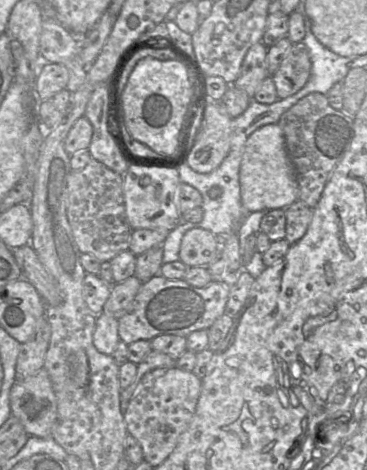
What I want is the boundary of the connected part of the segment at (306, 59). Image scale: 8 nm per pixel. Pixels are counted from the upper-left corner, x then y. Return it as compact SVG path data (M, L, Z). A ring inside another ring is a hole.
M293 43L286 57L272 75L278 99L297 93L307 83L311 74L312 62L306 44Z

